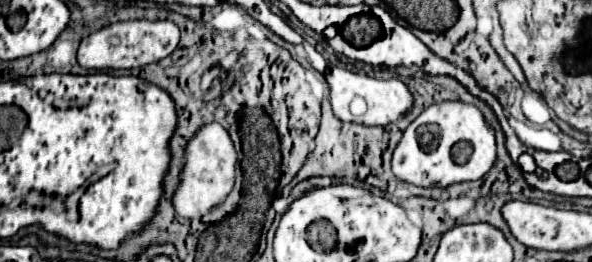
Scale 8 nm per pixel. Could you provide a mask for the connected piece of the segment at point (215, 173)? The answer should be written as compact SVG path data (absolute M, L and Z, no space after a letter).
M217 123L205 125L205 129L201 129L201 133L197 133L197 137L187 145L187 165L181 173L181 185L173 197L175 211L187 219L201 219L211 209L219 207L235 185L237 165L239 157L229 133L225 133Z

